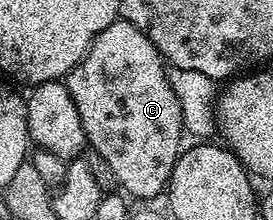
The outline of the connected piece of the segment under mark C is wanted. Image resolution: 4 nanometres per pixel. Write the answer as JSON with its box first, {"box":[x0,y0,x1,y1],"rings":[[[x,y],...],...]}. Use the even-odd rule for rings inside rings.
{"box":[64,19,184,201],"rings":[[[124,19],[113,20],[103,32],[101,32],[92,42],[92,46],[86,51],[86,57],[83,58],[64,77],[66,89],[72,94],[72,102],[76,102],[76,110],[80,110],[80,122],[84,126],[84,134],[86,135],[86,143],[89,147],[95,148],[102,157],[108,162],[108,166],[112,166],[112,174],[116,174],[118,179],[118,188],[123,193],[129,194],[135,201],[147,200],[153,196],[163,195],[167,191],[170,175],[174,169],[174,163],[177,162],[180,153],[183,151],[182,136],[184,137],[184,129],[182,126],[182,110],[180,108],[180,98],[176,98],[176,94],[172,90],[172,86],[168,82],[166,73],[168,65],[163,60],[162,55],[156,50],[156,46],[152,46],[150,39],[140,30],[136,30],[136,26],[132,26],[132,22]]]}

